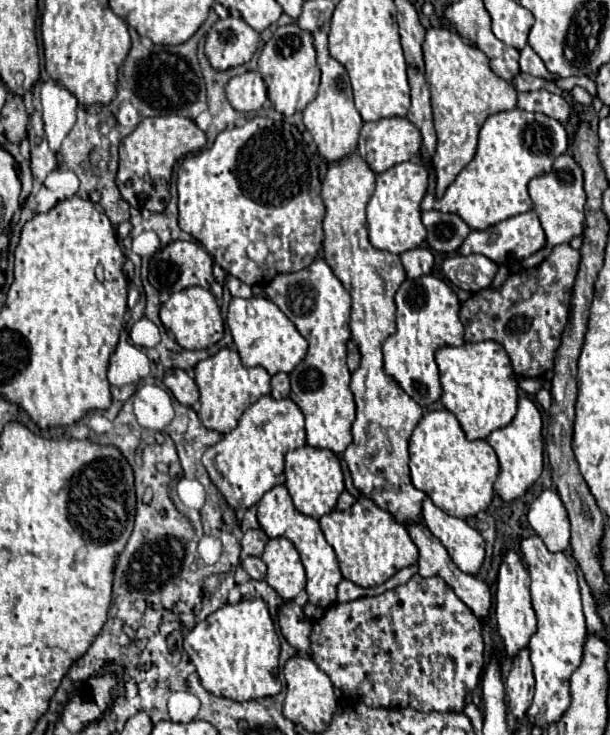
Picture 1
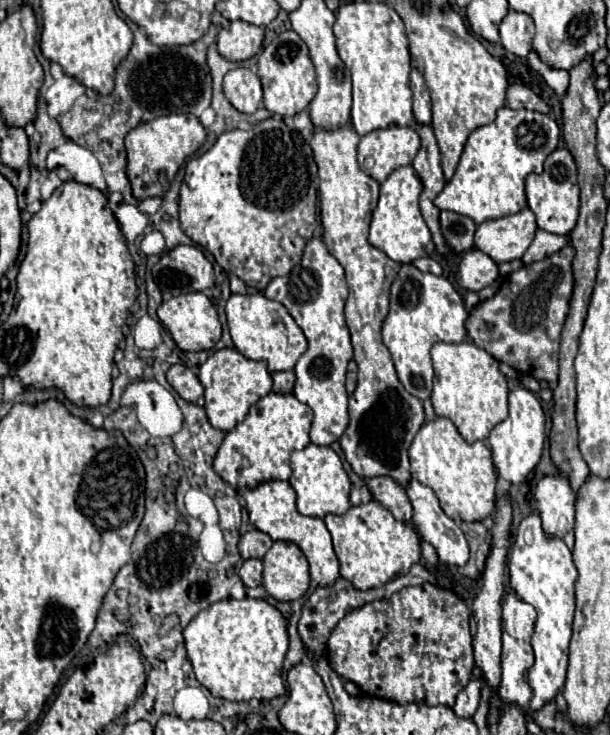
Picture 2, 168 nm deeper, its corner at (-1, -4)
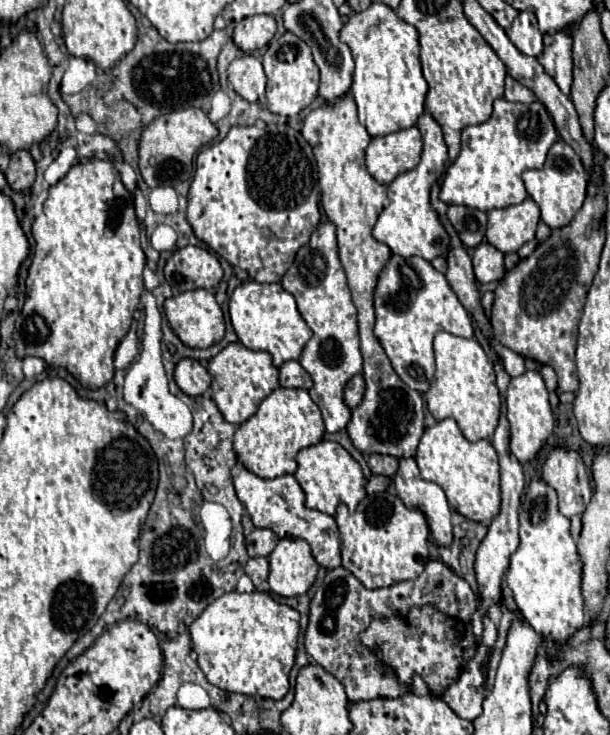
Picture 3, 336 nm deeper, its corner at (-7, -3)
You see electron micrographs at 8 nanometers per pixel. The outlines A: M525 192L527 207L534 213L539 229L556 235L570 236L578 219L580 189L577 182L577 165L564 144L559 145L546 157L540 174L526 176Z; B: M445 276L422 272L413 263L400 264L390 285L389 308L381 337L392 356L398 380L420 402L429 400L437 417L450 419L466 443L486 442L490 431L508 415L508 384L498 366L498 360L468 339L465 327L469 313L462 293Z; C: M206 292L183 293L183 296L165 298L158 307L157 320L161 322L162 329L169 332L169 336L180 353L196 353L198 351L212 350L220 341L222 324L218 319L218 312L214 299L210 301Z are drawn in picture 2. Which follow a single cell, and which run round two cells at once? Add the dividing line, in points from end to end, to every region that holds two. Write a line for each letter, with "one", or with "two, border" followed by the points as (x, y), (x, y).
A: one
B: two, border (468, 339), (455, 343), (438, 340), (430, 348), (433, 378), (429, 399)
C: one

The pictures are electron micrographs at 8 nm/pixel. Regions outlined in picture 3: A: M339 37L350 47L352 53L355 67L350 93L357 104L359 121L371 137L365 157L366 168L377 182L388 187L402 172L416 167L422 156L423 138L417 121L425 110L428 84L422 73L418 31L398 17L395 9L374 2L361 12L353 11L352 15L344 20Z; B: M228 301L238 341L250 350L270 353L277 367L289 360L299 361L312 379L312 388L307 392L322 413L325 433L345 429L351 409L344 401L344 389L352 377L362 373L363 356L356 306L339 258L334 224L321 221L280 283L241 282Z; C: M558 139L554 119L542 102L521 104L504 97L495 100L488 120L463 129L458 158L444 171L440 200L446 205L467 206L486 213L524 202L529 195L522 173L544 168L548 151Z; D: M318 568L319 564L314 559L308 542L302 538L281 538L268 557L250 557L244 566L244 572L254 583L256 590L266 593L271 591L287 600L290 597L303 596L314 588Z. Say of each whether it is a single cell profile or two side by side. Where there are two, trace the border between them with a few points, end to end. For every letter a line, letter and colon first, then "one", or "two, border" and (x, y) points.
A: two, border (416, 125), (393, 131), (371, 137)
B: two, border (280, 283), (294, 298), (301, 318), (312, 333), (301, 350), (299, 360)
C: one
D: two, border (267, 557), (267, 583), (269, 590)

